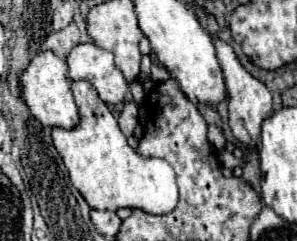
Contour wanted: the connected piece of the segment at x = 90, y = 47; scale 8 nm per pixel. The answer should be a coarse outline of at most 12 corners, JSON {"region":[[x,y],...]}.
{"region":[[78,44],[68,54],[72,80],[92,82],[106,104],[126,98],[128,80],[112,52]]}

